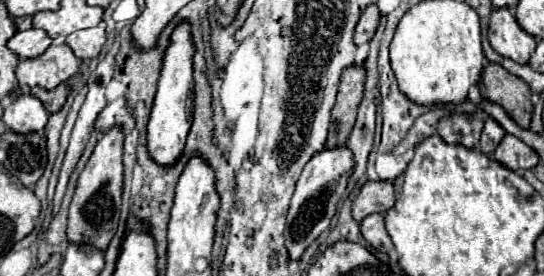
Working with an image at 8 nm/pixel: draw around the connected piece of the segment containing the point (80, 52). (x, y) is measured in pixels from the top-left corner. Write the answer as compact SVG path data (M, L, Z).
M104 24L94 26L94 28L86 28L86 30L76 30L66 36L66 44L72 48L76 58L80 58L80 60L96 58L102 52L104 42L106 42Z

